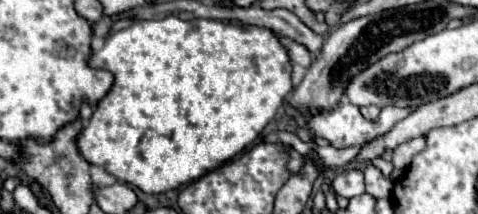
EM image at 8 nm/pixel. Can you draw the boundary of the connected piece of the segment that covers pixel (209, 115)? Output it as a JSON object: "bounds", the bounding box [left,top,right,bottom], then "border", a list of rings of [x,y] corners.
{"bounds":[77,16,293,194],"border":[[[167,16],[163,20],[137,20],[133,26],[107,36],[105,46],[101,50],[93,52],[89,64],[93,68],[105,68],[105,70],[113,72],[115,84],[109,90],[109,94],[97,104],[89,124],[77,136],[79,152],[85,156],[87,162],[91,162],[95,166],[103,166],[117,180],[127,182],[131,186],[137,186],[139,190],[149,192],[149,194],[159,194],[159,192],[179,188],[187,182],[193,182],[193,180],[201,178],[203,172],[215,170],[217,166],[235,158],[239,152],[243,152],[249,144],[253,144],[257,140],[261,130],[275,118],[275,114],[277,114],[279,106],[283,104],[285,96],[293,90],[293,82],[291,82],[293,68],[291,68],[291,62],[289,62],[289,52],[281,44],[279,36],[273,30],[259,28],[259,26],[235,26],[235,24],[225,24],[221,20],[207,20],[207,18],[197,18],[193,22],[191,20],[181,20],[179,16]]]}

